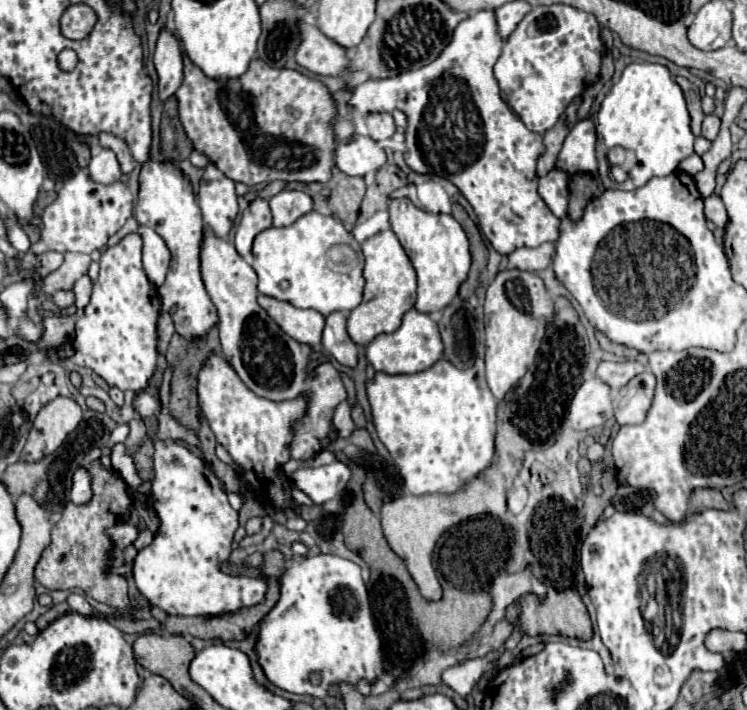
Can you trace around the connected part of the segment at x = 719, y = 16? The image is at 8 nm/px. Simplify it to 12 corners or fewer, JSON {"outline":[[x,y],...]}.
{"outline":[[711,1],[689,25],[689,41],[715,51],[731,41],[731,9]]}

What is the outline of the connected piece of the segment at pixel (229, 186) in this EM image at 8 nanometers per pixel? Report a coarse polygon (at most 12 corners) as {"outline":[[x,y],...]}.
{"outline":[[213,163],[201,179],[207,227],[227,237],[239,211],[235,183]]}

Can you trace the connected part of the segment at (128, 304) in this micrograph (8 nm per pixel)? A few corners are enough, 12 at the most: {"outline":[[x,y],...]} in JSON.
{"outline":[[141,235],[103,251],[71,363],[121,391],[157,369]]}

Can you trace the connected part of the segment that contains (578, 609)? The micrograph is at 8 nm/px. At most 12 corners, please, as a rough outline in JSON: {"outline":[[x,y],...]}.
{"outline":[[549,585],[527,595],[521,627],[527,635],[591,639],[581,595]]}

